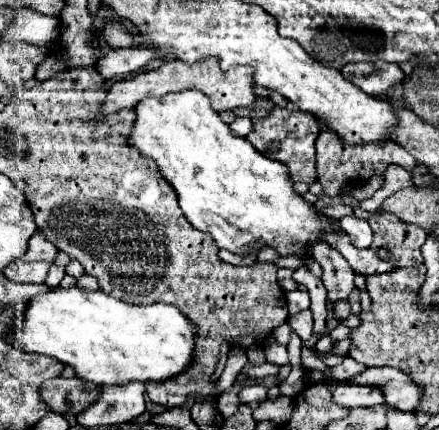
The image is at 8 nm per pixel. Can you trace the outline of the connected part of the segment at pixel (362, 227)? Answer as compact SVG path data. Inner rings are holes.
M342 218L340 226L352 238L352 244L356 248L370 248L370 244L372 244L372 230L370 230L366 220L360 220L360 218Z

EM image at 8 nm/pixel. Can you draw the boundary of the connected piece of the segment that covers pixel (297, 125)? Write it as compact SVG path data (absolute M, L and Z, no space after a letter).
M288 102L286 106L274 106L266 118L254 118L252 126L254 128L246 136L246 140L252 142L252 146L256 146L256 150L260 150L264 156L268 156L276 162L284 162L290 170L292 182L312 184L316 180L314 142L320 134L320 126L318 126L316 118L312 118L312 114L292 106L292 102Z

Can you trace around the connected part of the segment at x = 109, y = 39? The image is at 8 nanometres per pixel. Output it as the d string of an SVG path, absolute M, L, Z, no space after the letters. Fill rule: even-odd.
M106 24L102 36L104 36L104 40L110 48L130 48L130 46L134 46L132 34L128 34L126 28L120 26L120 24Z

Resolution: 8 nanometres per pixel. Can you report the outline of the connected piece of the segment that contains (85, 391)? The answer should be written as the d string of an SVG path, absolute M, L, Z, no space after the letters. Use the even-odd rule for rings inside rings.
M58 376L58 378L46 380L40 392L48 408L58 414L64 414L64 412L80 414L84 406L90 406L92 402L96 402L96 398L100 398L98 386L94 386L92 382L80 380L78 376L74 378Z

